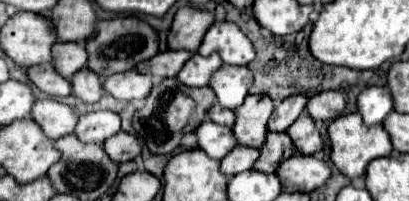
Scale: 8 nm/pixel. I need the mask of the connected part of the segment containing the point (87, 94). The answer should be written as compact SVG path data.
M87 67L79 69L79 73L71 77L71 89L73 89L73 95L83 103L95 103L103 95L101 79L95 77Z

